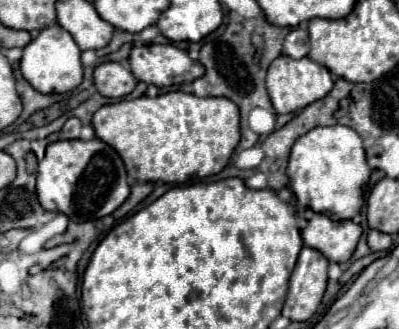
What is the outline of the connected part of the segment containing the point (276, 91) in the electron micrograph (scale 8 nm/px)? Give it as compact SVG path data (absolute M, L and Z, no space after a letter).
M279 55L267 71L267 91L275 107L275 113L293 113L297 109L303 109L313 101L323 99L331 91L331 87L333 87L333 77L327 71L327 67L311 61L309 57L297 61L287 55Z

